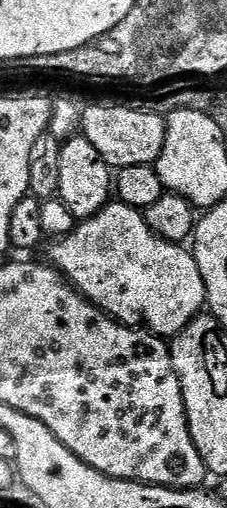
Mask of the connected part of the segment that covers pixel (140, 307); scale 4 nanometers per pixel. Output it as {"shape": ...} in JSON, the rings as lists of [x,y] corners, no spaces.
{"shape":[[[111,201],[98,215],[78,222],[71,234],[58,238],[54,243],[57,244],[50,249],[48,256],[52,266],[85,298],[90,299],[93,306],[106,311],[118,323],[144,324],[154,335],[176,337],[192,319],[206,310],[205,282],[199,273],[199,265],[193,259],[192,250],[159,238],[146,225],[145,216],[138,208],[128,207],[120,201]]]}

